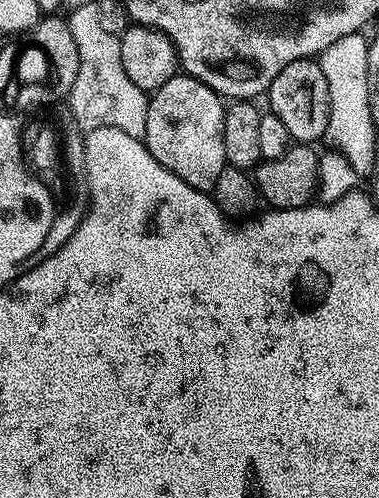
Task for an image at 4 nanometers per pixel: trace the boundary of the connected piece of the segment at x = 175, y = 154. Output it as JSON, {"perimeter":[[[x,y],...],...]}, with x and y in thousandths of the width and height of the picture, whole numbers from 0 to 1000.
{"perimeter":[[[464,147],[396,193],[377,279],[414,315],[478,363],[538,388],[565,386],[583,339],[602,335],[588,273],[591,201],[551,171],[491,147]]]}

